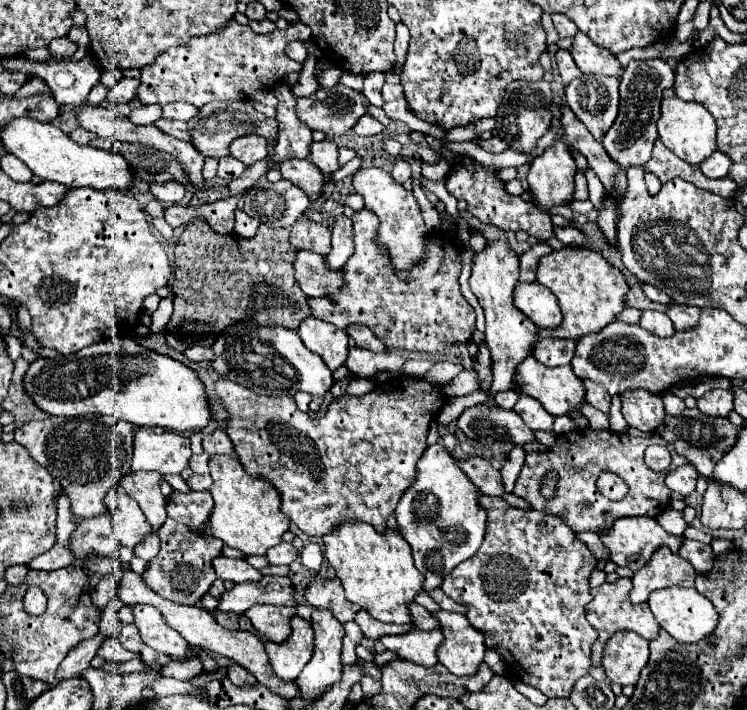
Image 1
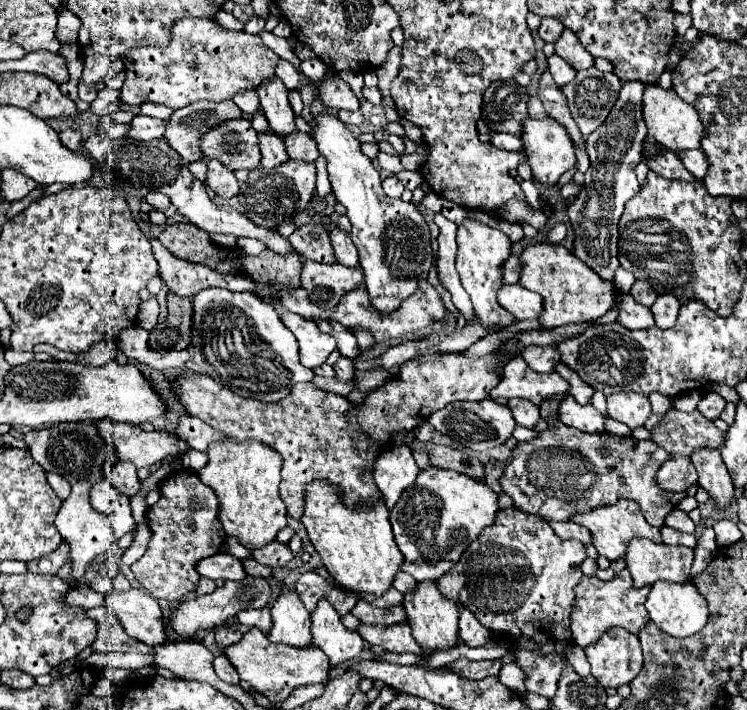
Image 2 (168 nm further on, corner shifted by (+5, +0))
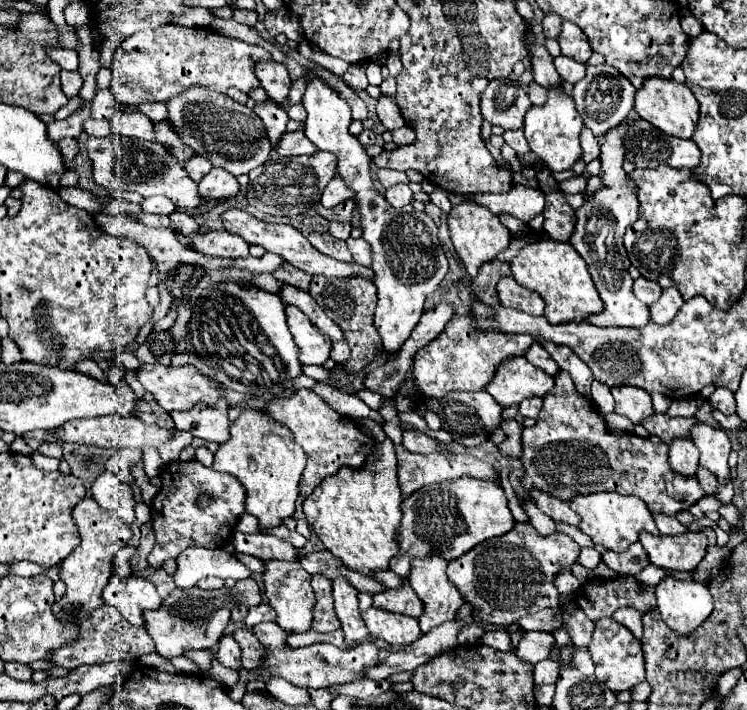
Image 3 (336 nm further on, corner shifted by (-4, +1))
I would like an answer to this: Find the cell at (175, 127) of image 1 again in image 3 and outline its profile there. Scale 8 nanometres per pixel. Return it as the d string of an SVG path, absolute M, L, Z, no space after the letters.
M117 110L111 118L111 132L115 134L123 134L129 138L139 138L139 140L155 140L155 124L151 122L151 118L147 118L143 112L139 110L131 110L131 112L123 112Z

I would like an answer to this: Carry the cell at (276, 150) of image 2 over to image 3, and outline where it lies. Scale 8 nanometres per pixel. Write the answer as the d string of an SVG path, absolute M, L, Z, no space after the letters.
M267 100L263 104L255 104L255 114L263 120L271 146L273 150L277 150L281 136L287 132L287 112L283 108L277 108L277 104L273 104L271 100Z

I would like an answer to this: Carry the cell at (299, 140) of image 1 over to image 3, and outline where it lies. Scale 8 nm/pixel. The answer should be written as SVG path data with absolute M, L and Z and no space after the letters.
M275 60L257 62L257 78L261 80L261 86L265 88L269 98L281 108L285 108L285 104L289 102L289 88L291 88L291 78L285 64Z

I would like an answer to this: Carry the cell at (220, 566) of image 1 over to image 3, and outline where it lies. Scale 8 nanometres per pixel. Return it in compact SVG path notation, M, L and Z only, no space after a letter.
M187 548L177 558L177 572L173 574L177 588L191 588L207 576L241 580L249 578L251 570L243 562L239 562L235 554L223 548Z

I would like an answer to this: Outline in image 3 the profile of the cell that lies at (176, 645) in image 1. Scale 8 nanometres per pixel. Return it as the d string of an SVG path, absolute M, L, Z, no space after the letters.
M112 574L103 590L104 604L111 604L133 626L145 626L143 610L161 608L161 596L157 588L145 578L131 574L127 578Z

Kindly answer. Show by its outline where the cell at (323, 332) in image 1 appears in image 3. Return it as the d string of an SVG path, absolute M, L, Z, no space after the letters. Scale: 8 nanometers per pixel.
M287 306L287 324L301 348L301 364L325 364L331 354L331 340L297 306Z

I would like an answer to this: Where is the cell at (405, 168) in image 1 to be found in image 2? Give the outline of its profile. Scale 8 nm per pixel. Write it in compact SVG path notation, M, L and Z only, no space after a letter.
M386 177L386 179L382 181L382 189L384 189L384 193L386 193L388 197L398 199L398 197L402 195L402 191L404 191L404 185L402 185L396 177Z

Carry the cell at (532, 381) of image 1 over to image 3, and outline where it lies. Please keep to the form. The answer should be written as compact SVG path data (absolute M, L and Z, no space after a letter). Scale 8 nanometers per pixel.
M507 360L497 368L497 376L485 388L501 406L519 404L525 398L545 396L555 386L555 378L541 372L541 368L529 364L529 360Z

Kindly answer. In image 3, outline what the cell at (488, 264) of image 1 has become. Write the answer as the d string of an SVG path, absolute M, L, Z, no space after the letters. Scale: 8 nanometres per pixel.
M461 202L461 204L453 206L453 210L447 218L447 224L451 230L451 240L453 240L455 252L461 258L461 262L465 264L465 270L471 278L475 278L479 274L479 268L485 262L495 260L495 256L499 252L503 252L511 242L511 232L499 222L499 218L495 214L491 214L487 208L471 204L471 202Z

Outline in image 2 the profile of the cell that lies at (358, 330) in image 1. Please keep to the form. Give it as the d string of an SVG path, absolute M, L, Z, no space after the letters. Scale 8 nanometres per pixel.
M320 319L314 323L320 327L320 331L324 331L336 339L336 347L344 357L356 359L360 355L360 349L356 345L356 337L344 325L340 325L338 321L332 321L332 319Z

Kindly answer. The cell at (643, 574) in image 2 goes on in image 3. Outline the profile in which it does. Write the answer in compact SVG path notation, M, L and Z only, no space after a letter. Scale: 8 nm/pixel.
M649 532L639 534L649 562L667 570L691 572L705 558L707 536L703 532L685 532L685 536L651 536Z

